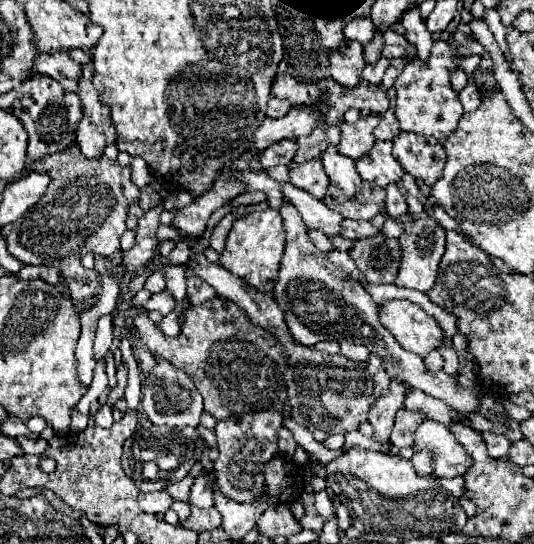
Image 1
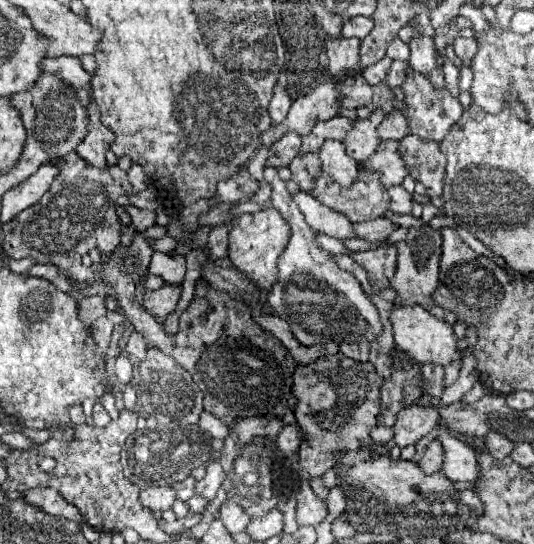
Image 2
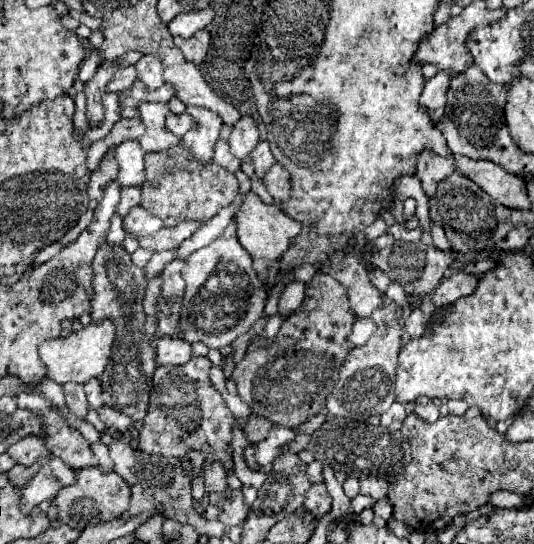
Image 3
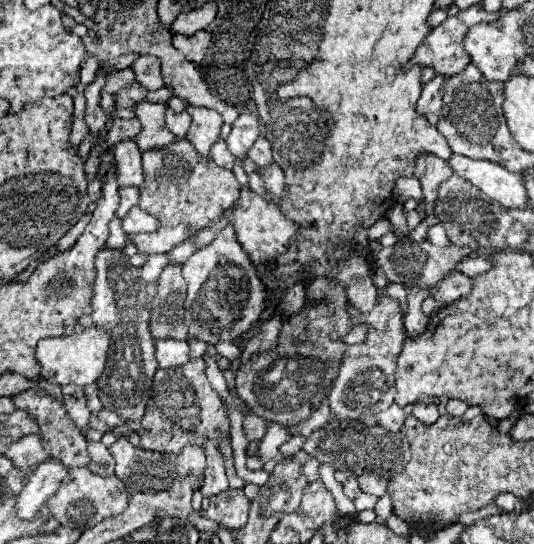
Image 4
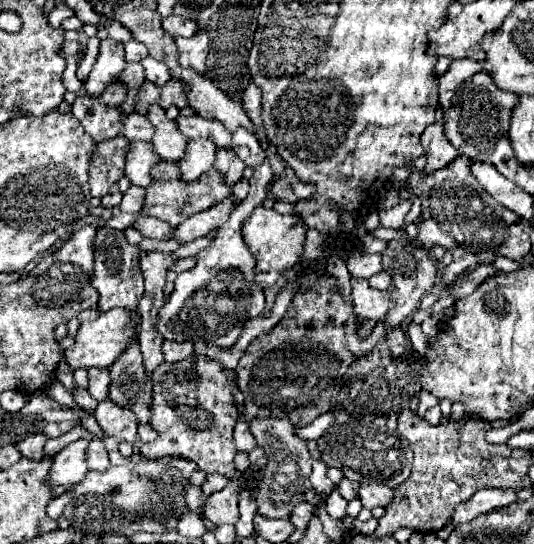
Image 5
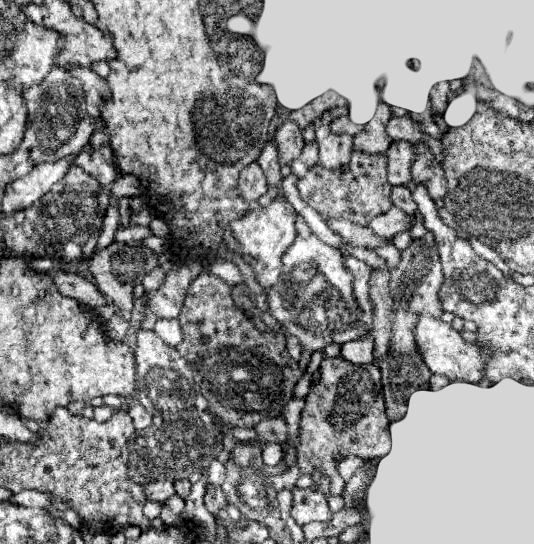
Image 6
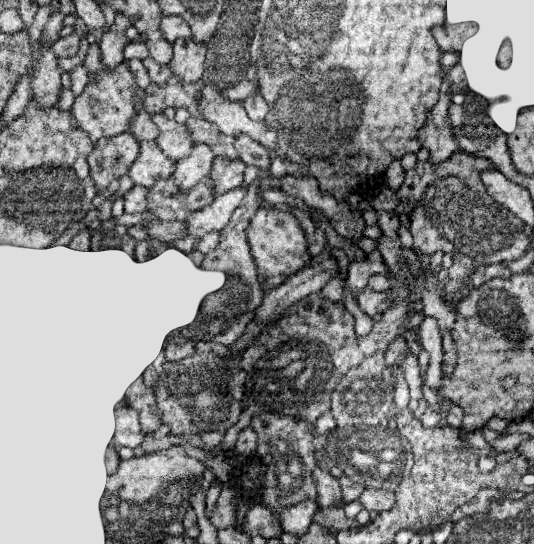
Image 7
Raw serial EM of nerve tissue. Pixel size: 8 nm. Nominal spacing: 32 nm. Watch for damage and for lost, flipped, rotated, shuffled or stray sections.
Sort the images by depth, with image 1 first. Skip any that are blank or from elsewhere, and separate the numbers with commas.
1, 7, 2, 5, 6, 3, 4

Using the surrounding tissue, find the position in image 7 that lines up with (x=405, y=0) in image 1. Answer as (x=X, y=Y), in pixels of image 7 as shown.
(x=128, y=0)

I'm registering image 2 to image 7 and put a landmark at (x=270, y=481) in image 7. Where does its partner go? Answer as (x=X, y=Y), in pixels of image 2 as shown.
(x=263, y=481)

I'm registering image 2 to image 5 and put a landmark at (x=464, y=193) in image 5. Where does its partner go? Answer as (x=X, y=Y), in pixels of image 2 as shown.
(x=69, y=193)

